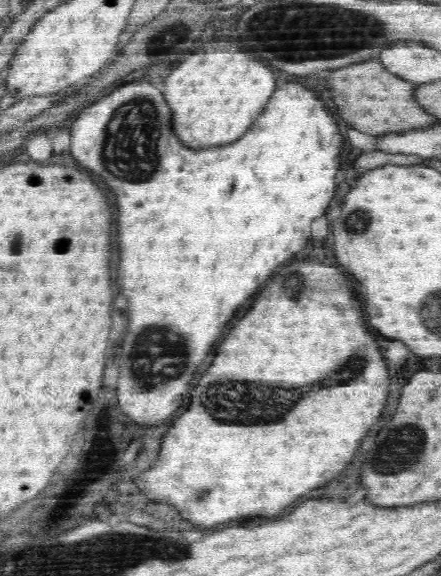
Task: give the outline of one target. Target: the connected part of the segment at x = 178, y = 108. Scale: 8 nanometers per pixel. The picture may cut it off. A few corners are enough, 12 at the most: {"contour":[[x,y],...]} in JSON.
{"contour":[[207,41],[161,91],[188,147],[239,139],[277,89]]}

